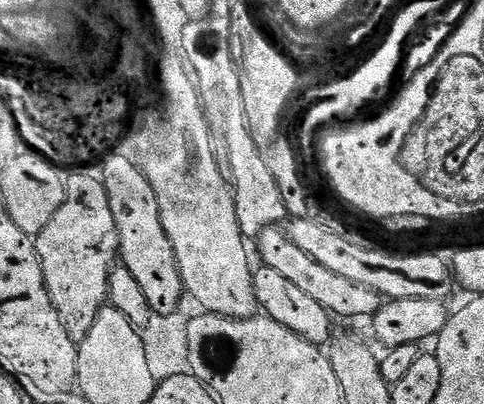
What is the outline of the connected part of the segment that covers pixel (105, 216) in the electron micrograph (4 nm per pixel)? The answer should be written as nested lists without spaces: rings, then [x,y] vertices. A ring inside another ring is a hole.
[[[74,171],[66,177],[64,203],[48,227],[38,233],[34,246],[52,307],[56,307],[56,315],[60,315],[71,339],[81,343],[88,331],[92,331],[100,311],[107,308],[110,272],[119,260],[116,219],[112,219],[108,191],[104,191],[101,176],[93,177],[90,171]]]

